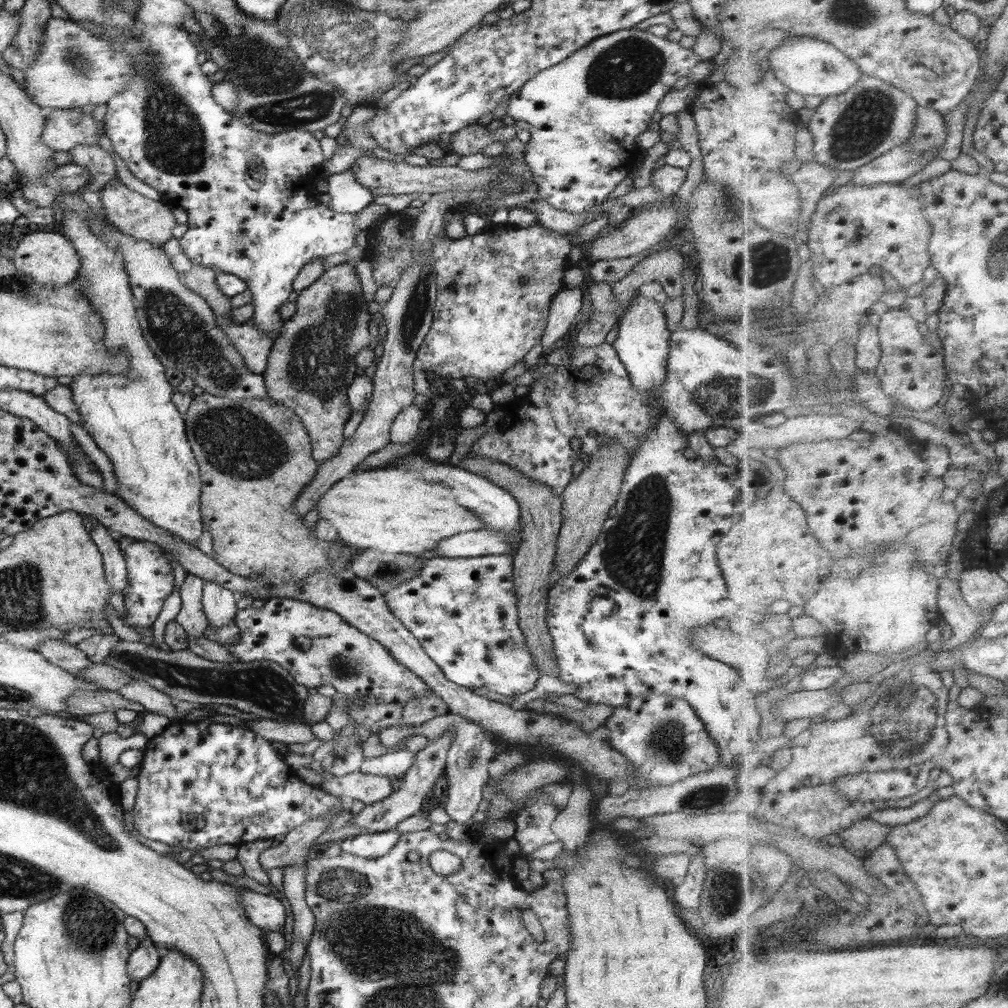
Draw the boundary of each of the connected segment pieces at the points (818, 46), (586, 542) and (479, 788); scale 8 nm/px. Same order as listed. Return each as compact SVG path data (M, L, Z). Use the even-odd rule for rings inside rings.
M795 36L788 44L776 48L770 54L772 74L784 81L794 92L807 96L823 96L826 99L838 94L846 94L864 78L865 72L850 55L831 42L811 36Z
M602 440L598 454L585 458L585 468L578 476L574 476L572 482L562 491L563 519L556 539L556 557L553 562L553 569L561 577L570 574L576 568L576 564L584 558L584 554L590 550L590 546L598 540L598 536L602 534L602 526L608 518L607 514L618 500L630 456L624 446L616 442L608 444L608 441L612 440Z
M450 712L434 717L420 726L414 726L409 731L425 736L427 739L436 739L448 726L454 726L457 735L453 738L445 763L444 774L448 781L448 804L445 806L445 811L451 820L471 830L470 822L478 812L478 804L484 798L484 785L491 779L487 767L495 757L496 744L494 744L494 736L488 730L484 730L464 716Z

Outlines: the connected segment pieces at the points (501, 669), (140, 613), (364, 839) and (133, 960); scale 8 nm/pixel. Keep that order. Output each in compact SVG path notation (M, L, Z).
M508 554L488 555L488 556L473 556L472 558L444 558L435 557L422 561L420 571L408 579L406 583L402 583L392 589L384 591L384 600L388 604L388 608L392 611L395 618L402 622L403 626L421 642L422 649L428 654L428 657L439 667L443 672L443 676L466 689L474 690L483 688L502 696L514 697L516 695L527 693L535 688L536 682L539 679L538 671L535 667L535 662L531 658L530 652L527 650L524 643L524 636L518 623L518 598L514 594L513 584L513 557Z
M123 540L119 547L124 553L128 575L128 584L123 590L127 619L123 622L127 626L134 625L136 628L152 627L166 598L175 589L175 578L171 563L166 558L165 551L162 548L148 541Z
M398 831L361 833L339 843L342 851L354 856L367 859L382 858L396 846L400 836Z
M147 936L142 939L138 943L138 947L131 951L127 960L128 968L126 968L126 971L128 971L132 980L140 982L150 976L160 964L161 951L150 937Z

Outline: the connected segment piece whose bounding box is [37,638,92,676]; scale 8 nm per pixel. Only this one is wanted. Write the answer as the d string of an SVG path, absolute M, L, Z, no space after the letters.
M44 640L40 643L37 652L51 664L63 668L75 676L78 671L88 667L92 662L81 652L77 646L61 642L61 640Z

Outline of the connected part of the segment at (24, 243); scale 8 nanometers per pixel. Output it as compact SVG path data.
M47 231L26 234L18 242L18 246L16 246L12 256L12 262L14 262L18 270L28 274L34 282L40 285L54 285L56 287L66 286L75 281L82 267L82 260L78 256L76 248L72 246L72 242L62 233Z

